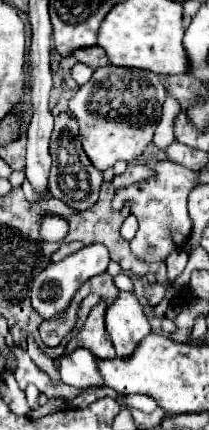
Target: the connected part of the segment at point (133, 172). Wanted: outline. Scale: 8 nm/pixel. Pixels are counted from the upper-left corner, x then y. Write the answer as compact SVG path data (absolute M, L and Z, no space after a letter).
M128 164L128 170L126 170L124 174L114 176L114 180L110 180L110 182L102 182L102 186L100 186L100 198L98 198L98 202L96 202L92 208L78 212L78 210L72 210L72 208L70 208L66 202L62 202L62 200L48 200L48 202L44 202L44 212L54 212L54 214L60 214L60 216L64 216L64 218L68 220L70 232L66 234L64 244L70 244L72 240L80 240L84 246L88 246L88 244L104 244L104 246L108 248L108 252L110 252L110 258L112 258L114 262L118 262L124 272L134 272L134 274L138 274L138 276L146 276L146 274L152 272L152 274L156 276L156 280L158 280L160 284L164 284L166 278L168 278L168 276L166 276L166 264L164 264L164 262L162 262L162 264L160 264L160 262L154 262L154 264L140 262L140 260L130 252L128 242L120 236L120 226L122 226L124 218L128 216L128 212L116 212L116 210L110 208L112 194L114 194L114 190L116 190L118 186L126 186L126 184L132 184L132 182L140 182L140 180L146 180L146 178L152 178L152 176L154 176L152 170L146 168L146 166Z

